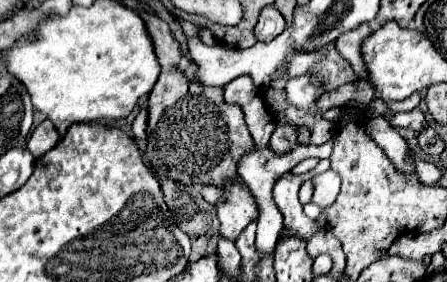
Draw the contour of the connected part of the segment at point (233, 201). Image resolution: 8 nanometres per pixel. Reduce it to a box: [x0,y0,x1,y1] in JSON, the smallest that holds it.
[217,184,257,242]

